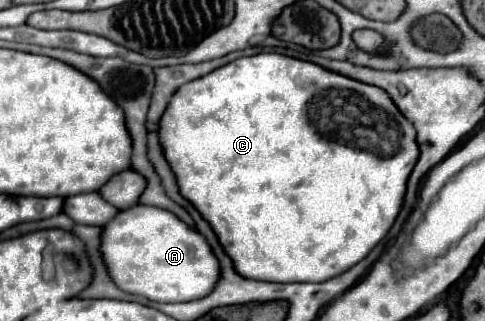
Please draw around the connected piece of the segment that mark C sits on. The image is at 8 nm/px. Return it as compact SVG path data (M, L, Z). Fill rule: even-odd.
M276 52L238 58L202 78L182 84L170 96L166 112L162 114L160 124L158 124L158 140L162 146L164 158L176 176L180 194L190 204L194 204L194 208L202 214L202 218L216 232L218 242L222 244L224 252L230 256L230 260L234 264L234 270L244 278L262 280L262 282L282 282L282 280L324 282L332 276L342 274L344 270L350 270L356 262L366 258L368 252L386 236L386 232L390 230L390 226L394 224L394 220L402 208L408 174L412 172L416 158L418 158L418 146L416 146L414 136L416 136L414 126L400 114L400 110L394 106L394 102L382 88L330 72L318 64L296 60L296 58L290 58L284 54L276 54ZM316 96L324 96L324 100L318 102L316 116L314 116L310 102ZM332 122L336 126L334 132L322 130L322 128L332 126Z

